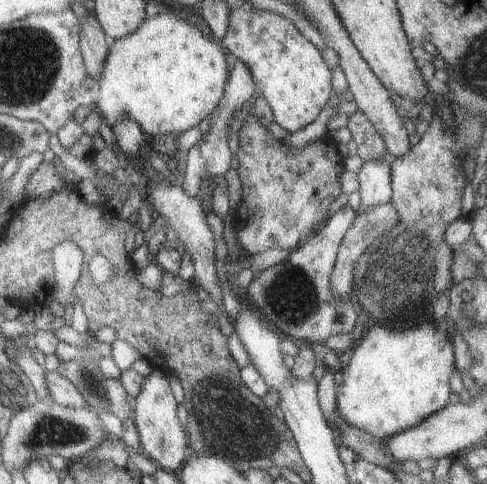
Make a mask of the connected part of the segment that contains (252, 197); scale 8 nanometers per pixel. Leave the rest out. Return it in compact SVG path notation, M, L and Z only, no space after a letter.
M248 113L235 134L241 197L228 222L238 244L250 255L270 248L289 252L297 249L323 225L329 205L341 193L339 173L344 170L344 159L329 137L323 136L301 149L293 149L272 138L267 129Z

